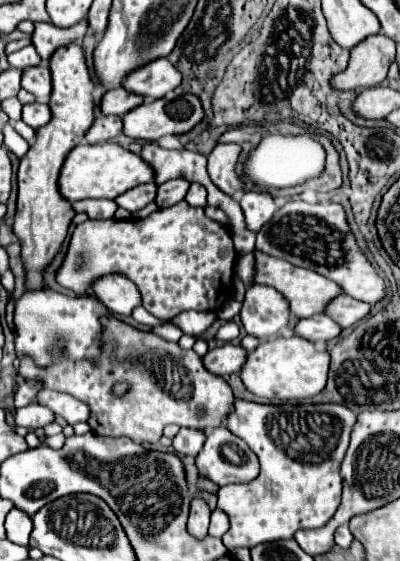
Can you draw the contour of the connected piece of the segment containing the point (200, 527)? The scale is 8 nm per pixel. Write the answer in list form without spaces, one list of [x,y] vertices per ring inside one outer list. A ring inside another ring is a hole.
[[[202,498],[192,500],[190,518],[188,518],[188,532],[196,538],[204,538],[208,534],[208,504]]]

